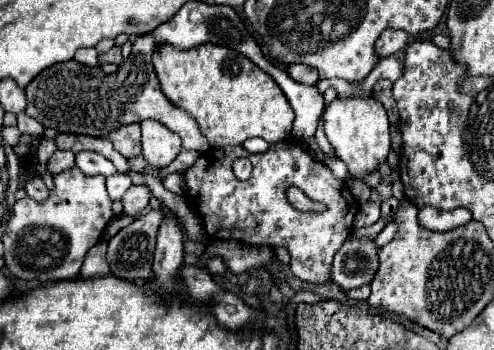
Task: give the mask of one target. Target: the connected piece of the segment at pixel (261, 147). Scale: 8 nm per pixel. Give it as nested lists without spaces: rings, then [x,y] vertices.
[[[255,137],[246,140],[243,147],[250,153],[263,153],[269,149],[270,144],[260,137]]]

